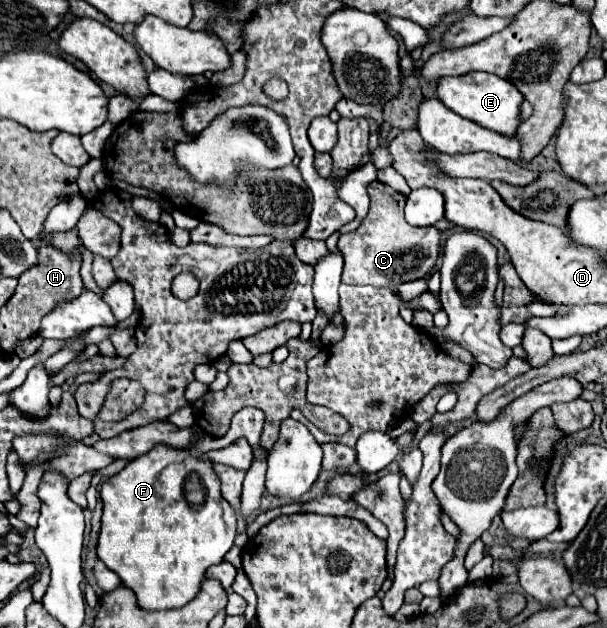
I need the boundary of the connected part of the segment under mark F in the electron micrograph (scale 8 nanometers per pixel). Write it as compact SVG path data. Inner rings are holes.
M155 446L151 452L131 460L119 474L105 480L99 494L103 500L103 516L97 540L97 556L121 578L125 588L135 592L139 608L147 612L181 608L191 602L201 590L207 568L221 564L223 556L233 546L237 534L235 510L227 504L227 500L221 498L219 478L211 470L211 462L195 460L189 450ZM191 492L203 496L201 504L199 498L193 502L189 500Z

